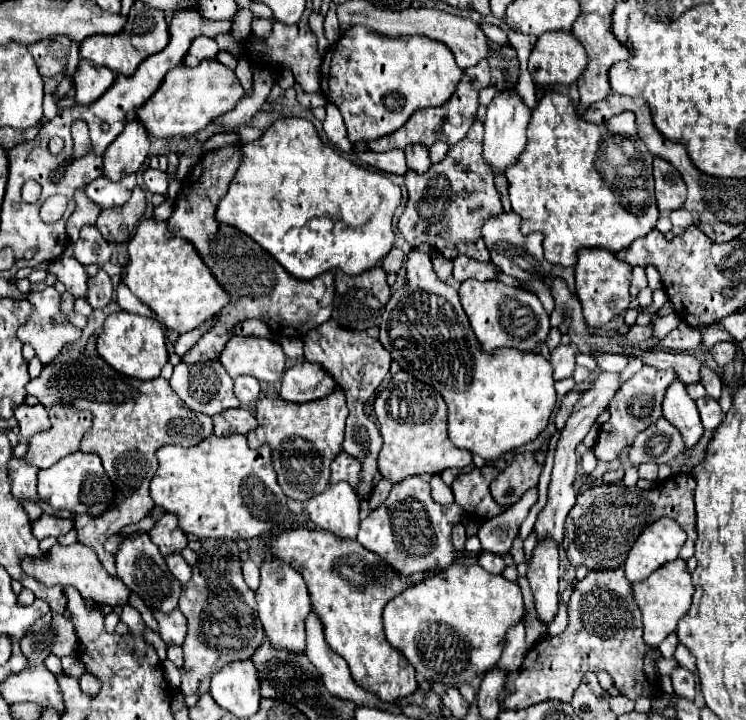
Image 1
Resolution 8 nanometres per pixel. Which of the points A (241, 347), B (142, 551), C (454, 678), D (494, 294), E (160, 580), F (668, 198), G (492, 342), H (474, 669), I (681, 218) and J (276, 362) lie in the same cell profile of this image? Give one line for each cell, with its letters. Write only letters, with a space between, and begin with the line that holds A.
A J
B E
C H
D G
F
I

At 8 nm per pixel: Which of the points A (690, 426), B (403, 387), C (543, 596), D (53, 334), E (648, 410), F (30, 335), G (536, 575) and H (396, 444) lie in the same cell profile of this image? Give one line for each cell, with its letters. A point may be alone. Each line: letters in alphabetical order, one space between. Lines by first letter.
A
B H
C G
D F
E

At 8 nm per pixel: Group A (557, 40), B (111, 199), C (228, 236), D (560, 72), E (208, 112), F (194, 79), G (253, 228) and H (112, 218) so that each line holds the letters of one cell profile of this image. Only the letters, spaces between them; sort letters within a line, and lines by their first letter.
A D
B
C
E F
G
H

